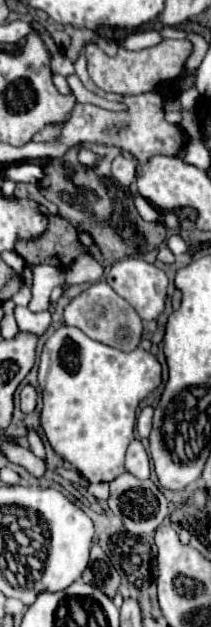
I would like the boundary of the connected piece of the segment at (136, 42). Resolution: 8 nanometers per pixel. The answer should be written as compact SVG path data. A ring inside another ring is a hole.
M156 30L136 32L136 34L130 34L124 40L120 40L118 46L126 48L126 50L142 50L142 48L148 48L148 46L156 46L158 44L158 36L160 34Z

